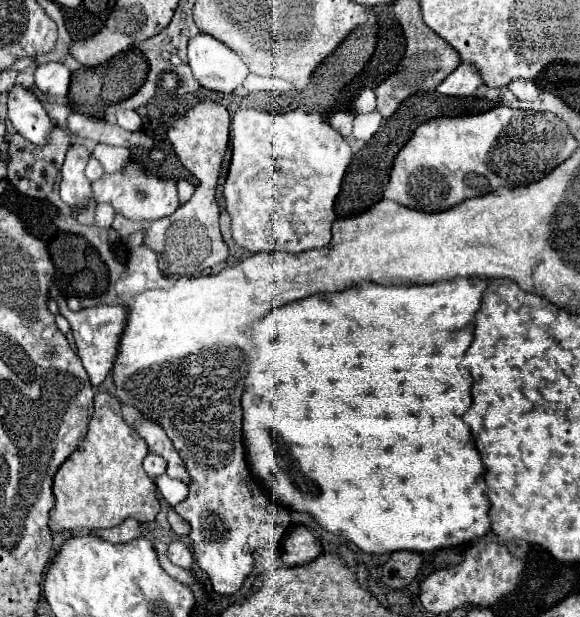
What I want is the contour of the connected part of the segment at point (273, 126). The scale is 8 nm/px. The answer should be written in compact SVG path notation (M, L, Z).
M238 110L232 116L232 136L234 136L234 150L232 150L232 162L230 162L230 172L226 176L226 184L224 184L224 198L226 198L226 210L232 218L232 238L238 246L258 254L258 252L306 252L312 248L324 248L330 244L332 234L332 222L336 220L336 212L334 212L334 202L336 196L342 188L342 178L354 158L352 148L348 146L348 142L318 114L318 112L304 112L304 110L290 110L286 114L272 114L266 110Z

